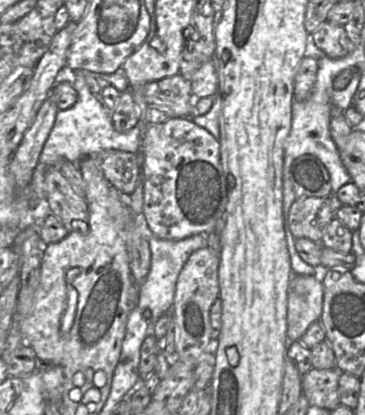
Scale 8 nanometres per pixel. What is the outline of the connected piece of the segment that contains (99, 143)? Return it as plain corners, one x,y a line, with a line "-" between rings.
119,70
112,74
93,73
89,71
73,71
69,73
67,79
77,91
77,101
75,104
66,109
59,110
56,114
52,129
43,145
38,163
33,172
33,176
26,194
29,200
29,207
34,209
44,198
46,198
45,175
49,168
55,166
58,161
68,160
72,163
84,157
96,157
103,151
119,150
136,154
139,148
140,124
138,123
131,130
120,133
113,126
111,112
102,103
99,95
92,94
85,82
85,76
93,76
98,82
110,84
119,92
129,90
129,83

